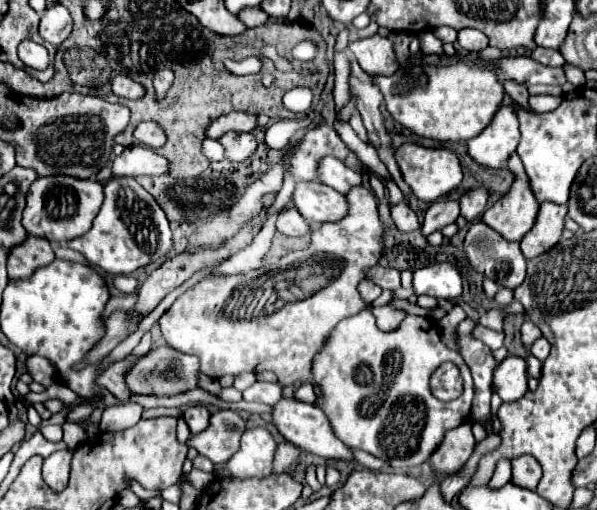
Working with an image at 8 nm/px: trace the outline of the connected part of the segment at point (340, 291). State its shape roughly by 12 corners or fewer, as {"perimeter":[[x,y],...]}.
{"perimeter":[[371,189],[305,251],[213,275],[159,319],[213,379],[311,359],[377,265]]}

